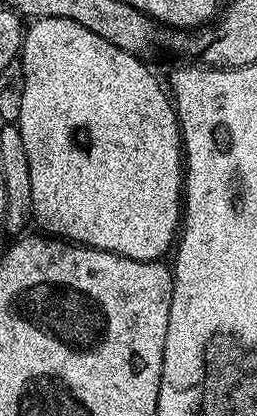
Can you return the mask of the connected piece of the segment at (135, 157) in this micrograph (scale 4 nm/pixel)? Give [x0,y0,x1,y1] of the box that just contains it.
[16,18,184,261]

